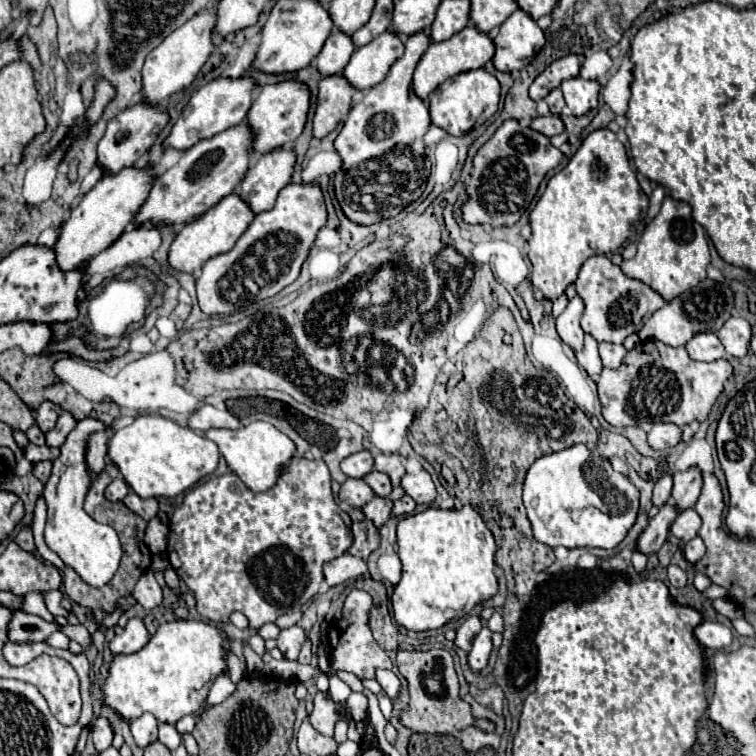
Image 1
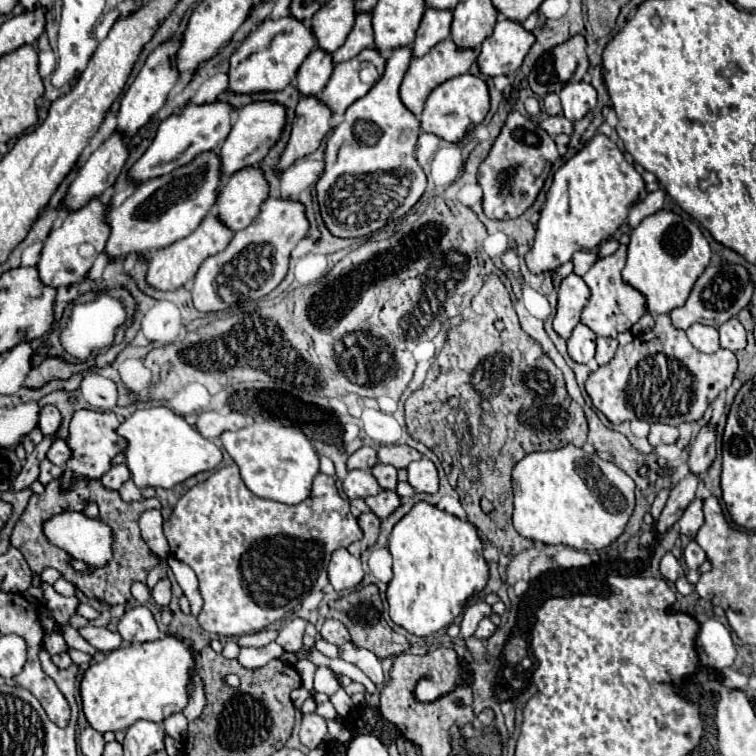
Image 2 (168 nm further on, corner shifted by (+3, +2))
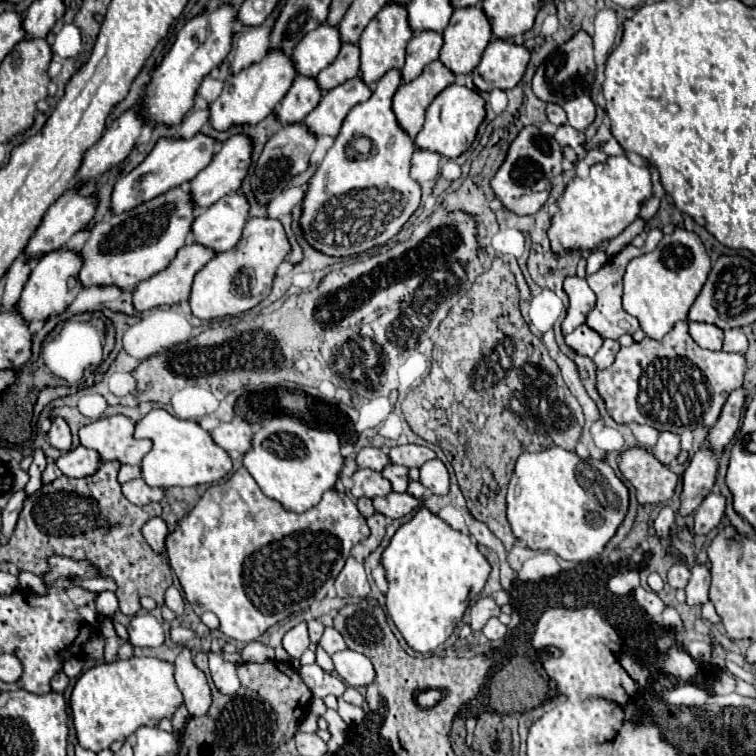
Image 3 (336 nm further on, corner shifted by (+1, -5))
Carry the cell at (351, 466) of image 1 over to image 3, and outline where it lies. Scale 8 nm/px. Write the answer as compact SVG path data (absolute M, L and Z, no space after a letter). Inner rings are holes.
M362 448L356 456L356 464L358 468L368 468L368 470L374 470L374 472L382 472L382 468L388 464L388 456L384 450L380 448Z

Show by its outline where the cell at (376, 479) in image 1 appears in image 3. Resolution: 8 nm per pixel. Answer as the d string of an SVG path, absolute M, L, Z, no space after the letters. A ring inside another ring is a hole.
M388 464L382 470L382 476L386 480L390 480L394 492L406 492L406 486L408 486L408 468L402 468L402 466L396 466L396 464Z

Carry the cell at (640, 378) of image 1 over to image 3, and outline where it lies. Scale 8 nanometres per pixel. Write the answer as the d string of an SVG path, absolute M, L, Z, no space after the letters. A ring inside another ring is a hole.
M676 322L674 328L662 338L644 338L642 342L636 342L630 348L620 348L614 364L606 370L596 372L596 390L600 398L606 404L608 414L612 416L614 422L618 424L648 424L656 430L670 430L674 434L680 434L682 430L696 430L700 426L712 426L724 402L728 400L730 392L736 388L742 388L746 372L746 360L742 354L728 354L728 352L710 352L702 350L698 344L688 334L688 324L686 322ZM670 382L674 382L674 390L670 390Z

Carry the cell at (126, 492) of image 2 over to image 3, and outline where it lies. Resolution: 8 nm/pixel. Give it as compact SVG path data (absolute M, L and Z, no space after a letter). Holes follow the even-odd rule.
M142 478L122 484L122 494L126 496L126 500L130 500L136 506L144 506L144 504L150 504L150 502L160 502L160 498L162 498L162 490L146 486L146 482Z

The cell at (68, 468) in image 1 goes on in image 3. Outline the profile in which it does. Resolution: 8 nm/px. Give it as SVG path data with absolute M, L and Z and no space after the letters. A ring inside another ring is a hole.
M106 416L100 418L92 424L86 424L80 428L78 436L80 436L80 444L86 448L92 448L100 454L100 462L110 462L110 460L118 460L120 464L140 464L142 458L146 456L146 452L150 450L150 440L134 440L132 438L134 432L134 424L126 418L126 416Z

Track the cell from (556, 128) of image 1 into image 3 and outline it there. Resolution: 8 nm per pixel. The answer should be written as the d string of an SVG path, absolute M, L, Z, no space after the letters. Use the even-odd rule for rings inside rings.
M570 124L558 126L554 138L556 138L556 142L558 142L560 146L572 146L572 148L578 148L578 146L584 144L584 132L574 130Z

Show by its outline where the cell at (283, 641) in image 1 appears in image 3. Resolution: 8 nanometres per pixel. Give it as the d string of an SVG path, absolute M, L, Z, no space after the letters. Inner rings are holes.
M300 622L300 624L294 626L292 630L288 630L286 636L284 636L282 646L284 646L284 650L286 650L292 658L298 658L302 652L306 652L308 646L310 646L306 622Z

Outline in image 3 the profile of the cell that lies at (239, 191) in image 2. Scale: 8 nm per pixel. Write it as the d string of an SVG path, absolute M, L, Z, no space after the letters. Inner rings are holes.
M240 190L220 198L216 204L198 212L192 224L194 240L206 244L208 248L214 248L216 252L234 248L248 220L248 210L250 204Z

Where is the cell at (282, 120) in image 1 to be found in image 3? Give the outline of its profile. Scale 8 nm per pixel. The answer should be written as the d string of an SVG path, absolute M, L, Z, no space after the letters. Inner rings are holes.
M234 134L230 136L222 146L220 150L214 154L212 162L192 180L192 196L194 196L194 202L196 206L210 206L214 204L216 200L220 200L222 196L230 194L230 192L236 192L242 184L242 180L246 178L248 174L248 168L252 166L252 150L254 150L254 142L250 136L246 134Z

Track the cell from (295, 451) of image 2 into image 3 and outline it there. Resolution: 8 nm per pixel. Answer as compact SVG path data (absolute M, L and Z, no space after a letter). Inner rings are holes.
M272 418L252 438L252 448L244 454L244 468L258 482L260 490L280 502L288 512L302 514L316 506L322 494L334 488L342 470L340 440L334 432L302 426L294 418Z

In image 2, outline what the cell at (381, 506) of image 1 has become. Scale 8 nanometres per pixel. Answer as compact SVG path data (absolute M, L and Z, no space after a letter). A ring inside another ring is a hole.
M380 491L378 495L368 497L366 499L366 505L370 507L372 513L376 513L380 519L384 519L390 513L394 513L394 509L398 509L400 495L396 491Z

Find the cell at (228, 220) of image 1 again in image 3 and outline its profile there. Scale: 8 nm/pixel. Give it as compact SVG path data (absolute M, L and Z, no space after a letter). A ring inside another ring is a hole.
M190 242L186 246L182 246L176 254L176 258L164 268L160 270L158 274L150 276L148 280L140 282L136 286L136 292L134 292L134 308L138 312L142 310L148 310L148 308L154 308L154 306L172 306L172 304L178 304L182 300L188 300L190 296L190 288L192 288L192 282L194 282L194 276L216 256L216 252L208 246L202 246L198 242Z

